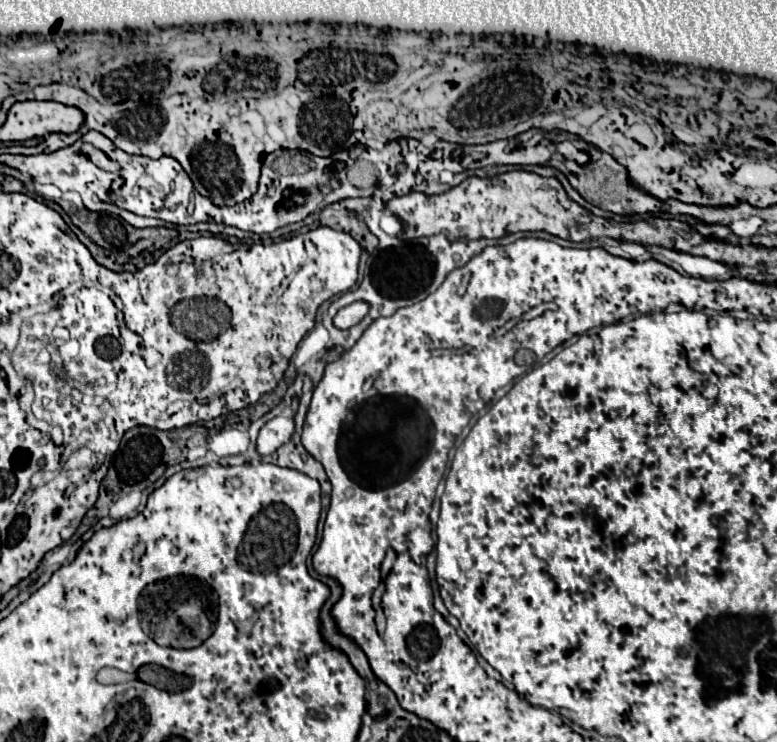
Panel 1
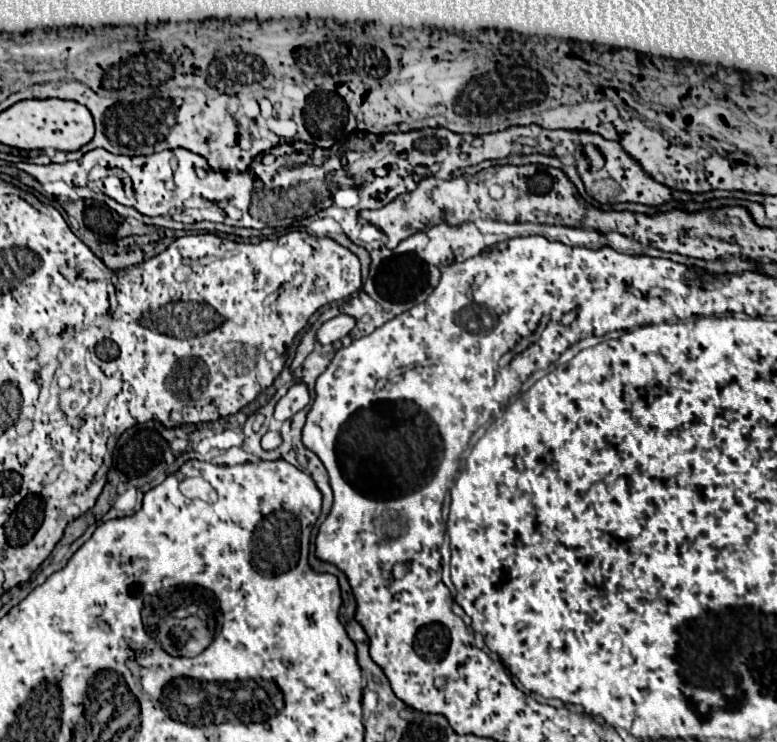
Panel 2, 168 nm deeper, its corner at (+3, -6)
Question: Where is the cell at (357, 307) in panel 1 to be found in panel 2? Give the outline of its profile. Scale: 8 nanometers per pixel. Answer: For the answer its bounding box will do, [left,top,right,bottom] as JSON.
[316,314,356,344]

